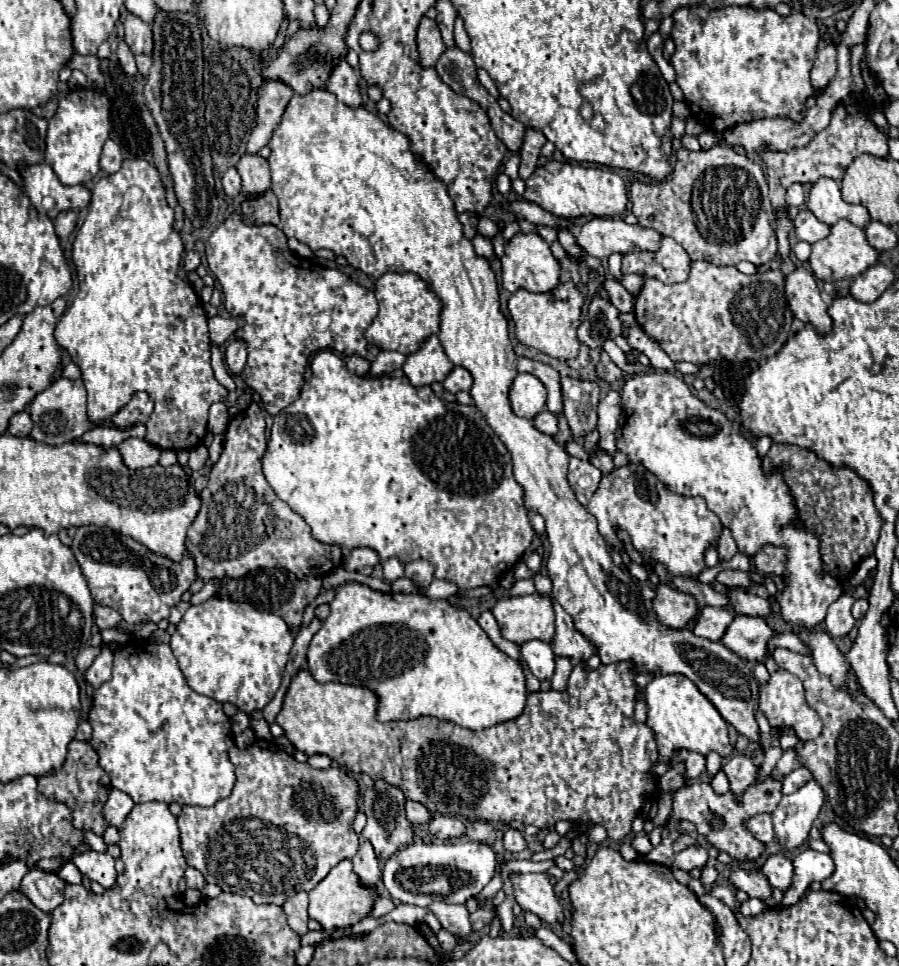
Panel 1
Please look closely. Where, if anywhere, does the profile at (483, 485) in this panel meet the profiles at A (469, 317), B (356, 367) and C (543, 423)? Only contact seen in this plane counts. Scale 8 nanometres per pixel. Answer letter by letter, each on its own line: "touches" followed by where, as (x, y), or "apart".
A: touches (507, 451)
B: touches (349, 370)
C: apart

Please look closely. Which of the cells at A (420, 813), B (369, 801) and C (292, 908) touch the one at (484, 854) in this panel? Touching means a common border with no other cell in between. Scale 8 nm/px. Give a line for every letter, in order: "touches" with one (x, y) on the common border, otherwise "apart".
A: apart
B: touches (398, 851)
C: apart

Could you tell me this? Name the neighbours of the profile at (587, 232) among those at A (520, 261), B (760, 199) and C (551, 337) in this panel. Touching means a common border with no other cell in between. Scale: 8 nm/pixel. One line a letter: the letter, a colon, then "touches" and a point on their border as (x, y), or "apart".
A: apart
B: touches (651, 227)
C: apart

